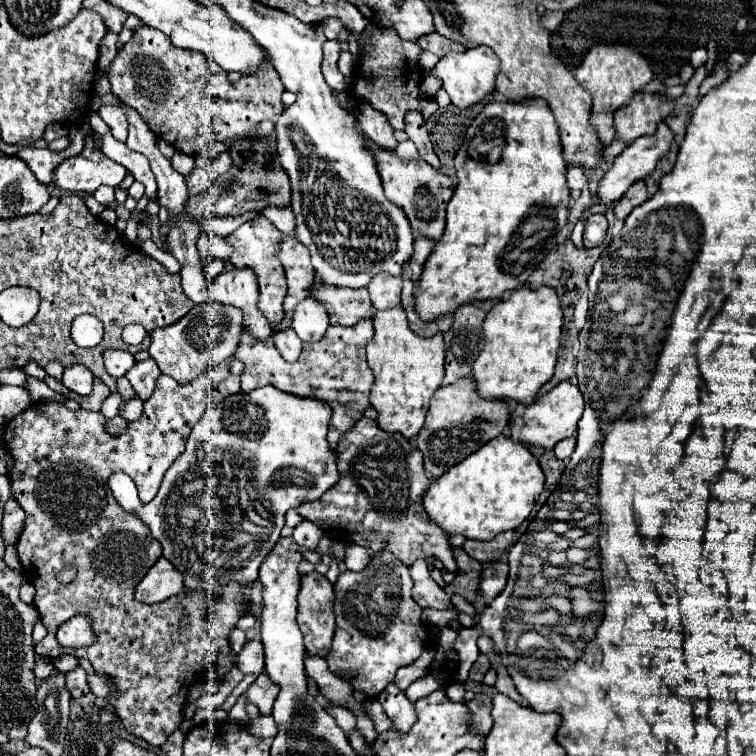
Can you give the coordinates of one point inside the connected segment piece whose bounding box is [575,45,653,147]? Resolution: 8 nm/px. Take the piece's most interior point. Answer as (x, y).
(612, 75)

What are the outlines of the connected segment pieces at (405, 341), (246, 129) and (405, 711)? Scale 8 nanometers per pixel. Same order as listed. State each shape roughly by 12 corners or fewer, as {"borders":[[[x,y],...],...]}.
{"borders":[[[377,311],[367,363],[383,431],[411,439],[443,381],[443,333]],[[137,27],[111,91],[187,155],[283,111],[275,67],[231,83]],[[395,683],[377,701],[393,729],[407,735],[413,727],[413,703]]]}

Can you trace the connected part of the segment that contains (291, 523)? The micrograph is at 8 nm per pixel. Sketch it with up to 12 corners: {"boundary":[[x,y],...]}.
{"boundary":[[297,509],[287,511],[281,537],[289,537],[293,527],[303,521]]}

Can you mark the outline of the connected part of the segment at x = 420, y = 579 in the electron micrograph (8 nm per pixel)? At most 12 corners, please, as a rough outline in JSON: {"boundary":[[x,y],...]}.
{"boundary":[[417,559],[413,599],[421,607],[451,607],[445,589],[431,577],[427,561]]}

